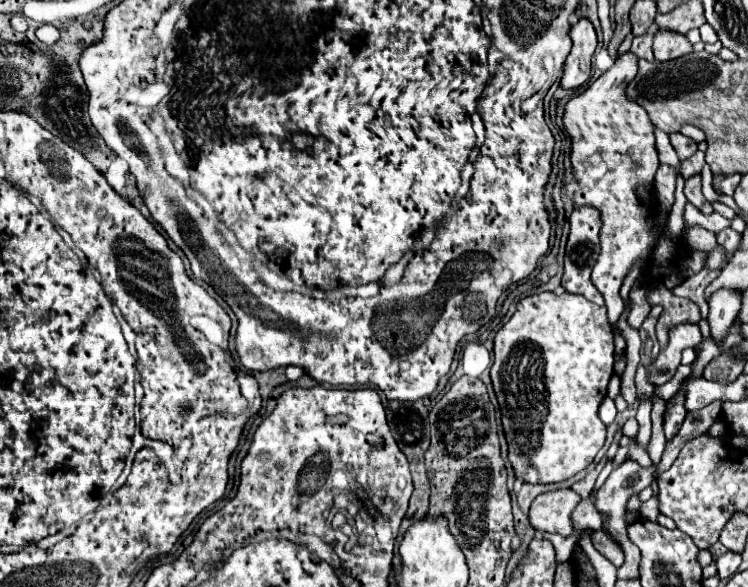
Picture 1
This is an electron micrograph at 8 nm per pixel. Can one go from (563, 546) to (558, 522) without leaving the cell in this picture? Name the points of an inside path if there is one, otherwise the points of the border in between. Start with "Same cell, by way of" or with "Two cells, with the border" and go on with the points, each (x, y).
Two cells, with the border (542, 535), (543, 533), (549, 532), (561, 534), (565, 537), (570, 537), (571, 535), (578, 533)

